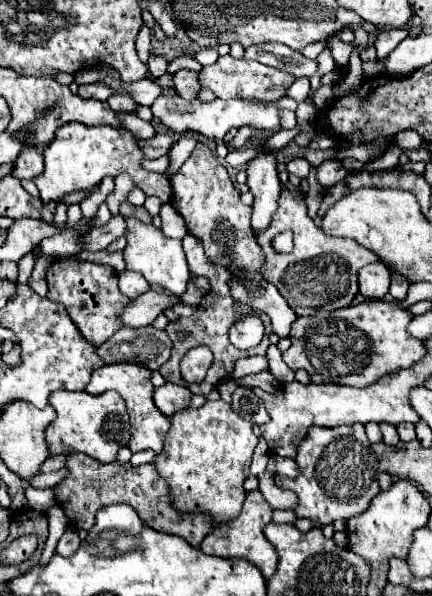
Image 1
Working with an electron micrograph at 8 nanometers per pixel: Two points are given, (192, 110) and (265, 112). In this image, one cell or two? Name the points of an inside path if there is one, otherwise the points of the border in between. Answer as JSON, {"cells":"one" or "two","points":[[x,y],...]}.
{"cells":"one","points":[[228,114]]}

